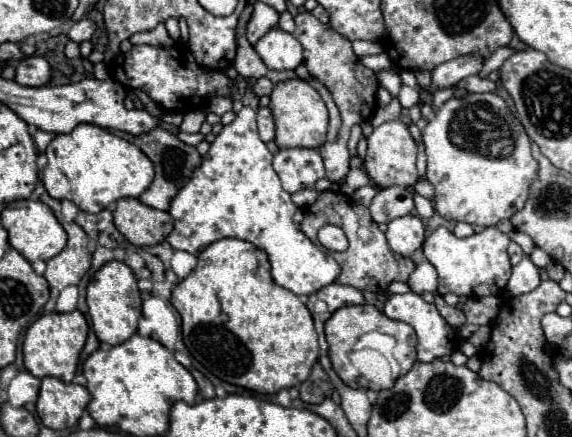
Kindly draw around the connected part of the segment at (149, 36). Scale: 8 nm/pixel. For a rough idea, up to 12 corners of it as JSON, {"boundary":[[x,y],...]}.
{"boundary":[[163,23],[153,31],[131,35],[133,45],[173,47]]}

